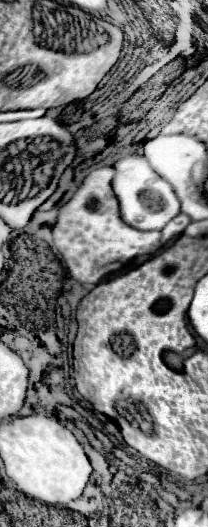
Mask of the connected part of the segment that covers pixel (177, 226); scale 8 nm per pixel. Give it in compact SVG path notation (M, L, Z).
M180 214L176 220L172 220L172 222L162 230L162 240L168 242L168 240L172 240L174 236L180 236L190 222L192 222L192 220L190 220L186 214Z

